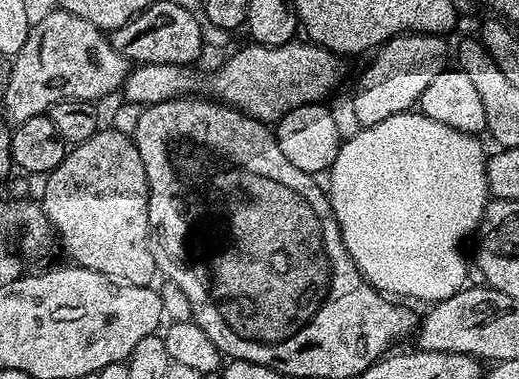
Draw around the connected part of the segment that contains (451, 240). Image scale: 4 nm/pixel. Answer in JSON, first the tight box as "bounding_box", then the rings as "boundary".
{"bounding_box":[328,112,492,304],"boundary":[[[407,112],[388,116],[388,120],[380,120],[380,124],[364,126],[356,132],[356,136],[343,141],[340,152],[336,160],[330,165],[329,172],[332,176],[332,188],[328,192],[330,207],[334,209],[334,215],[338,221],[338,227],[342,229],[342,239],[352,256],[352,260],[358,265],[358,270],[362,277],[374,287],[375,290],[387,295],[397,296],[402,300],[415,298],[418,302],[433,304],[443,302],[450,298],[456,291],[463,289],[466,283],[466,270],[468,258],[462,255],[462,241],[466,237],[473,235],[477,231],[478,225],[482,222],[482,217],[486,211],[492,195],[488,176],[486,175],[487,151],[482,151],[479,139],[473,134],[465,134],[456,128],[448,128],[448,124],[440,124],[432,120],[421,112]]]}

